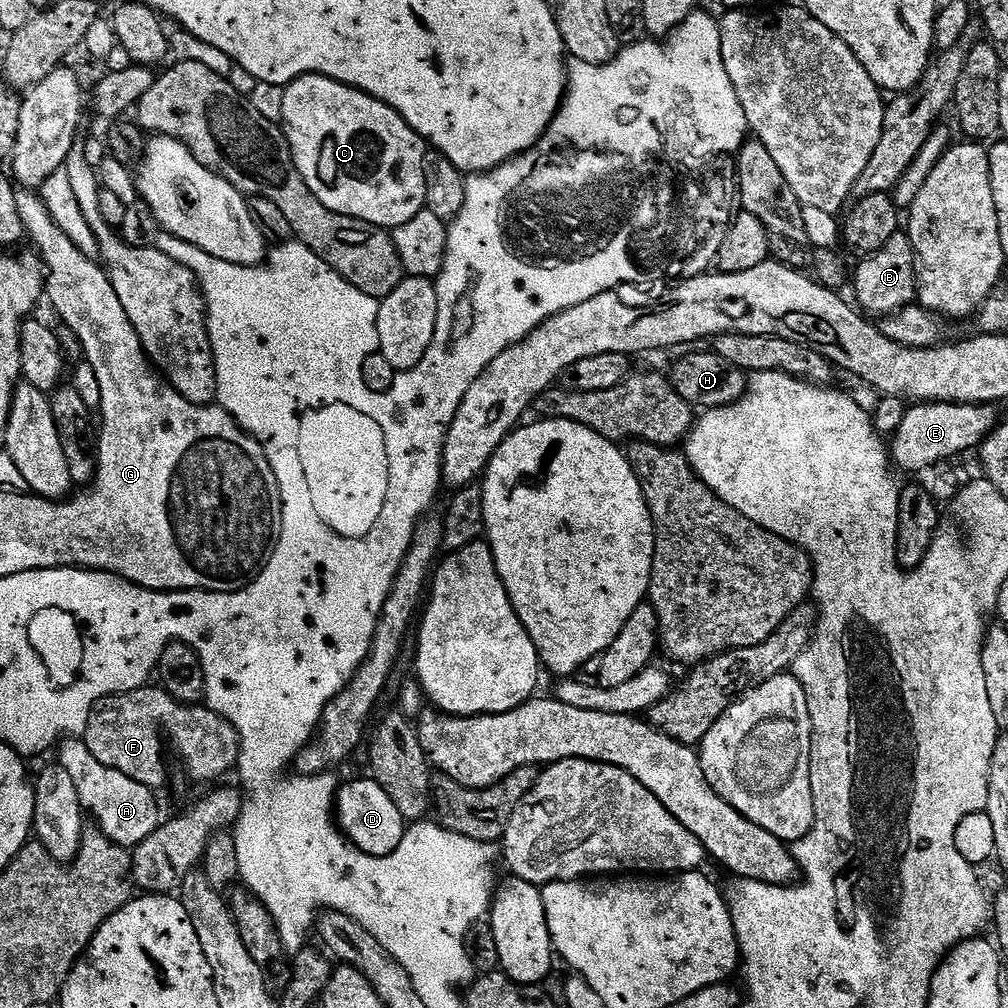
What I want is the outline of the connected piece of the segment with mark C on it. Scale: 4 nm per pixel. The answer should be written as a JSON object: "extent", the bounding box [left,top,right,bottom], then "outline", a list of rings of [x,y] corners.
{"extent":[280,76,426,230],"outline":[[[300,76],[285,87],[284,93],[286,99],[282,101],[280,124],[292,152],[292,161],[322,206],[385,230],[402,226],[410,222],[414,214],[425,211],[426,142],[404,121],[398,110],[362,90],[325,76]]]}

